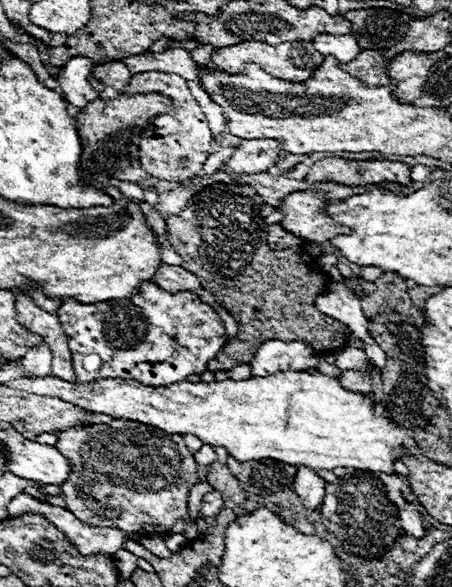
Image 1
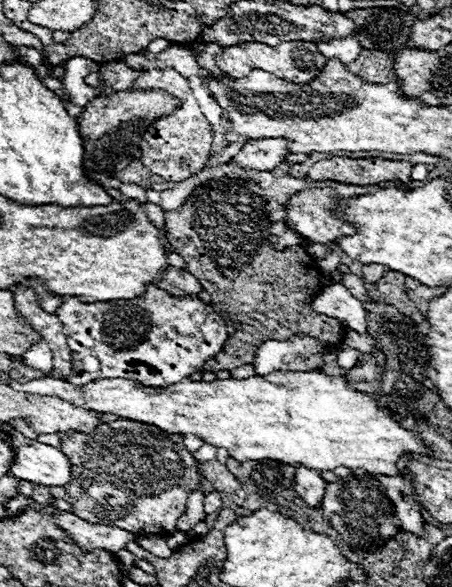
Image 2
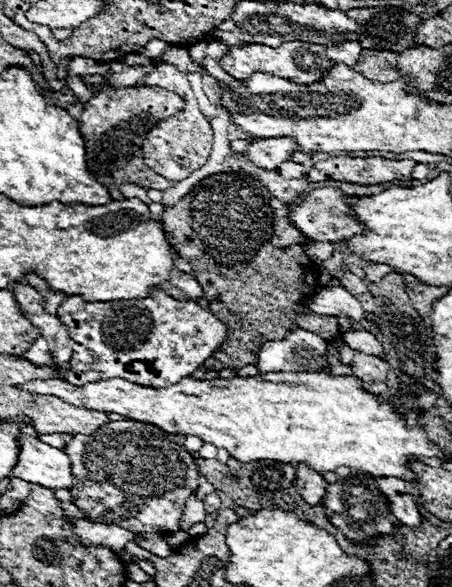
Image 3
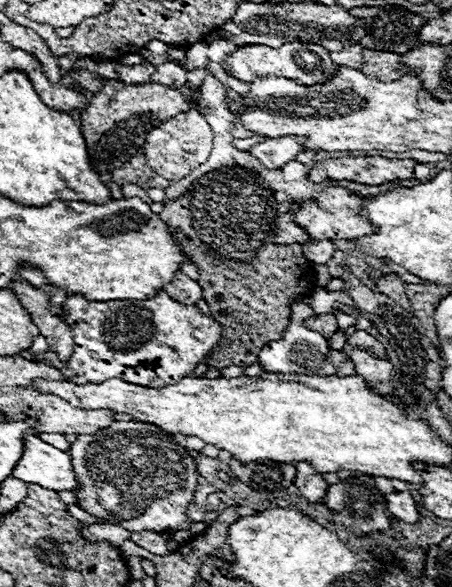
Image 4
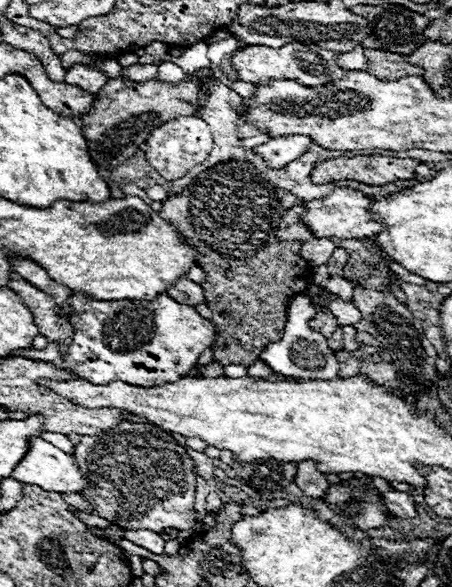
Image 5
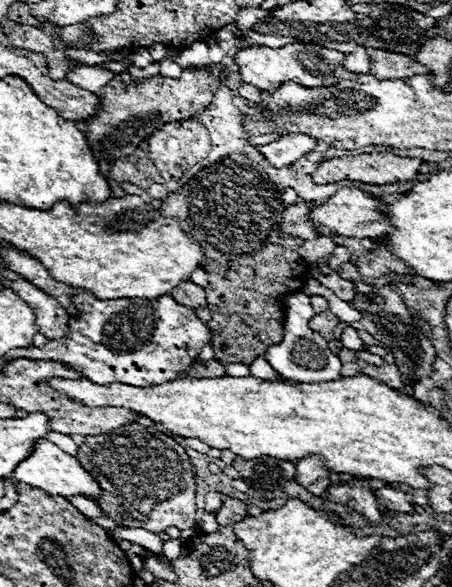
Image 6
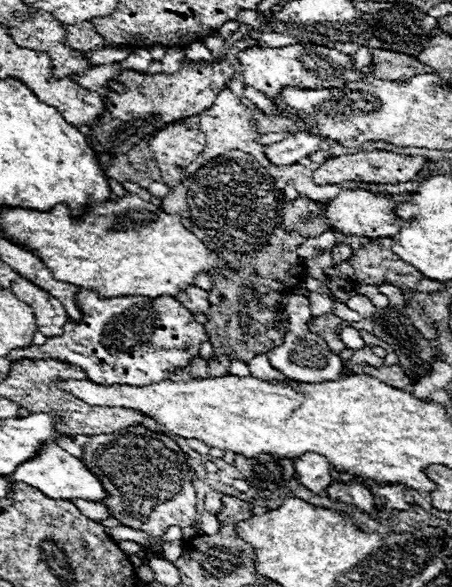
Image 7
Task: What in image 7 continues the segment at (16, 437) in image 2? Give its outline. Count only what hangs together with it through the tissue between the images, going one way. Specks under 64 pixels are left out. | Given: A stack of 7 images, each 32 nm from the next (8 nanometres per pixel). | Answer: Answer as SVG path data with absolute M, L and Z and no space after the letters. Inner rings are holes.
M54 444L44 446L42 452L34 460L20 464L12 474L12 480L38 488L42 494L46 494L48 498L54 498L54 500L82 498L88 502L102 502L106 498L106 490L104 490L102 482L98 480L98 476L94 476L80 458L64 452L62 448L58 448Z

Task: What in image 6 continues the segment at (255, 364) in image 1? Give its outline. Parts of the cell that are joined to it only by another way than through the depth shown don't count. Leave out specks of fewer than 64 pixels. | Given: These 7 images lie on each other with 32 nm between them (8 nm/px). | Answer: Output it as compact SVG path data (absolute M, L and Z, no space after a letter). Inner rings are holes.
M290 294L286 298L286 326L284 326L284 340L276 346L270 346L264 356L268 364L282 374L284 378L290 378L294 382L322 382L322 380L334 380L340 378L342 362L336 354L330 352L326 340L308 328L310 318L314 316L314 310L310 306L310 300L306 294Z

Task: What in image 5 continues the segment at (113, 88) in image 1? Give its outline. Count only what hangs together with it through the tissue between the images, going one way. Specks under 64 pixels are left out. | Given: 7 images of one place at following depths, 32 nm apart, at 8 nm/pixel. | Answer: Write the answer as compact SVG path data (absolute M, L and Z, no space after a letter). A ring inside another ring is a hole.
M146 64L146 66L126 66L122 70L122 76L128 76L130 80L150 80L158 74L158 66L156 64Z

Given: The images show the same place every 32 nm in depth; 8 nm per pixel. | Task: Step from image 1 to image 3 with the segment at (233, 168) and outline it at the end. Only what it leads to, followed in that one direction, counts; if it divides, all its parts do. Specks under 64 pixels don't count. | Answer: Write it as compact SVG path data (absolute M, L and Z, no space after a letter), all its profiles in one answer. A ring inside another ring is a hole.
M266 138L250 144L246 148L246 156L256 162L260 168L274 170L280 164L288 162L294 154L294 138Z

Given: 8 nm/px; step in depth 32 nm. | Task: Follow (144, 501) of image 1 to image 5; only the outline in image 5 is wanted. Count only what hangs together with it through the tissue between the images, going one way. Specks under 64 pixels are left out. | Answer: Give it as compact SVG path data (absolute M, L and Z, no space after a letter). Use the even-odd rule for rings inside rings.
M122 422L114 430L96 434L96 436L82 436L76 444L74 458L80 470L96 484L96 490L88 490L82 496L96 508L98 516L108 518L120 528L126 530L152 530L162 534L166 528L188 530L194 528L194 492L196 492L196 472L194 462L186 454L184 446L180 446L170 434L158 430L154 424L136 424L136 422Z

